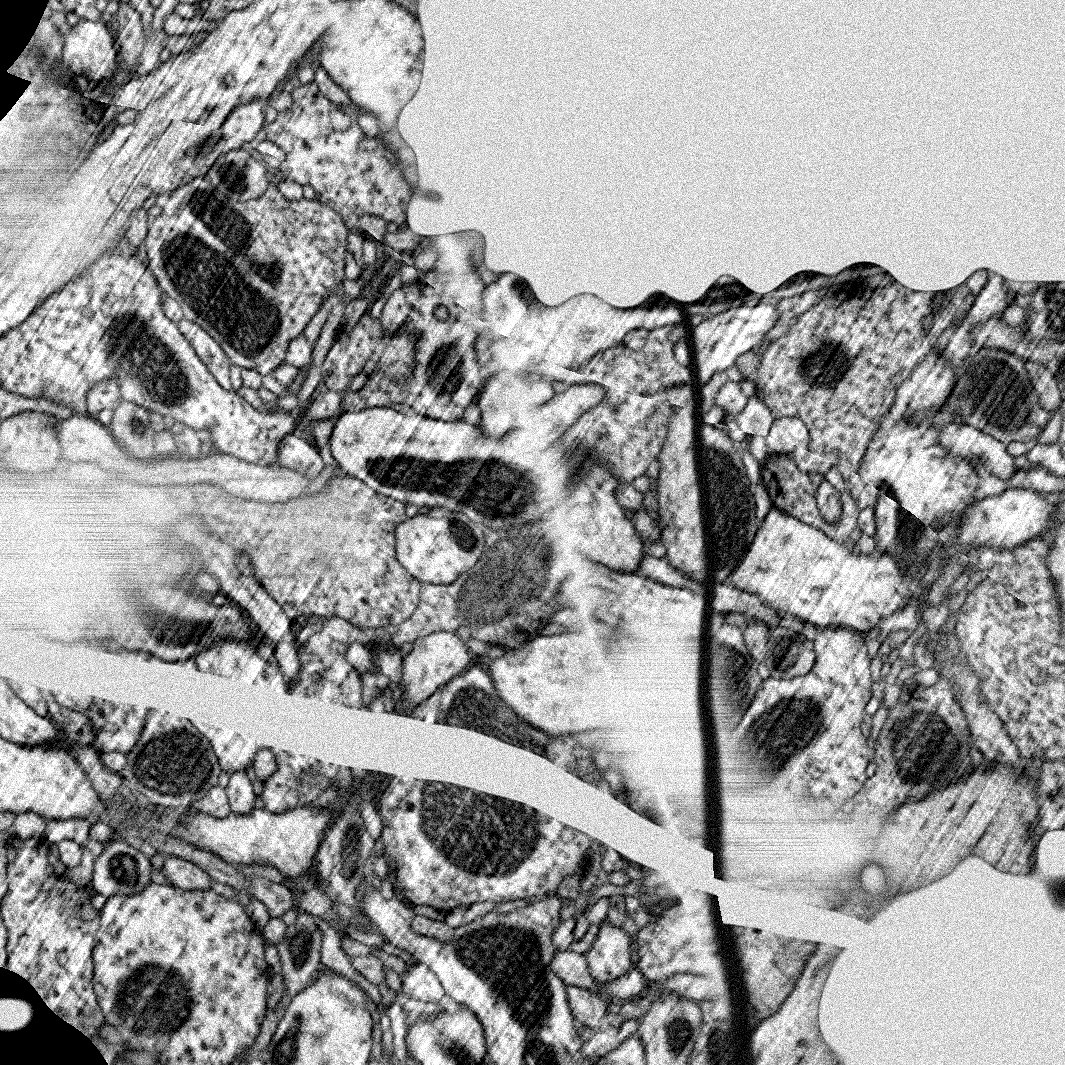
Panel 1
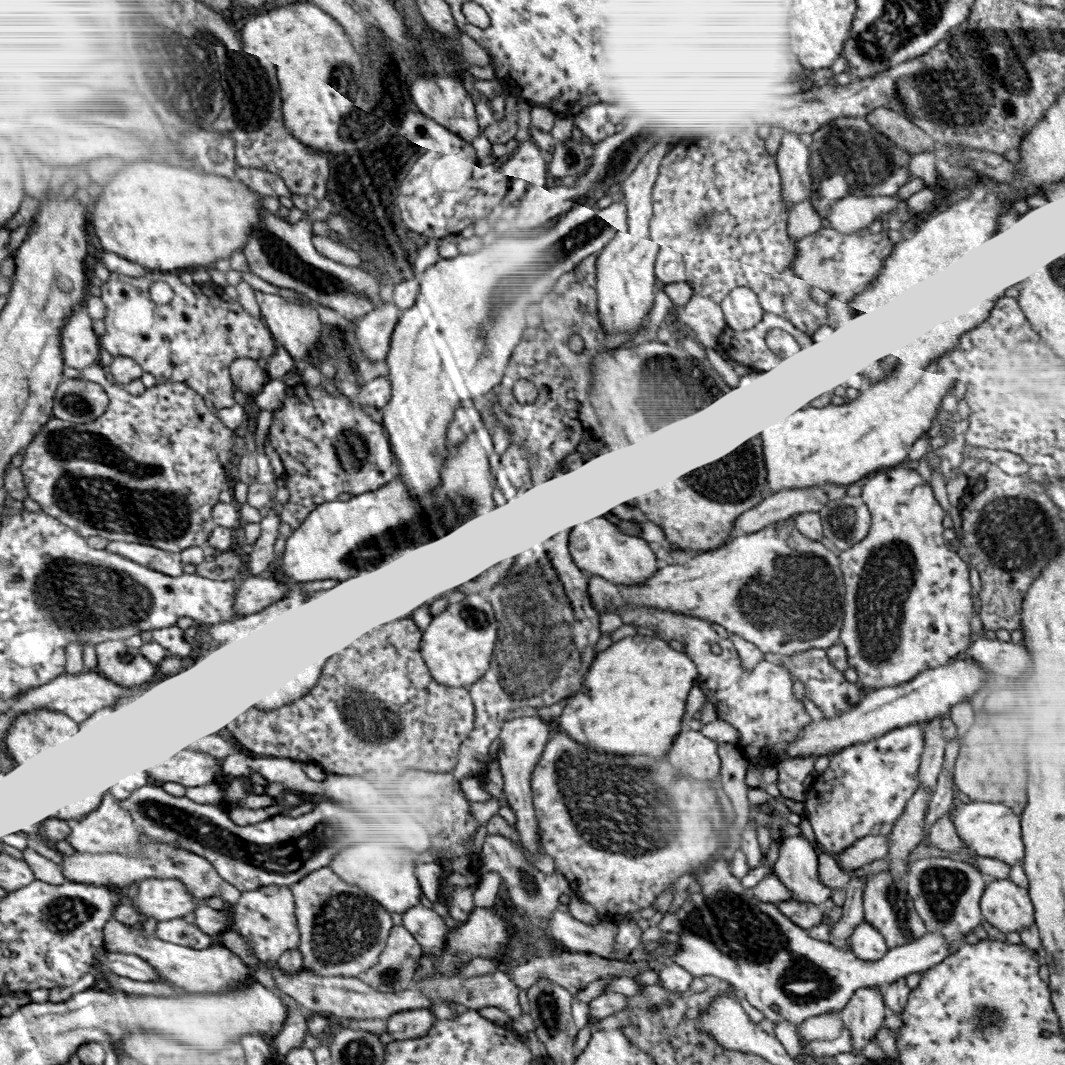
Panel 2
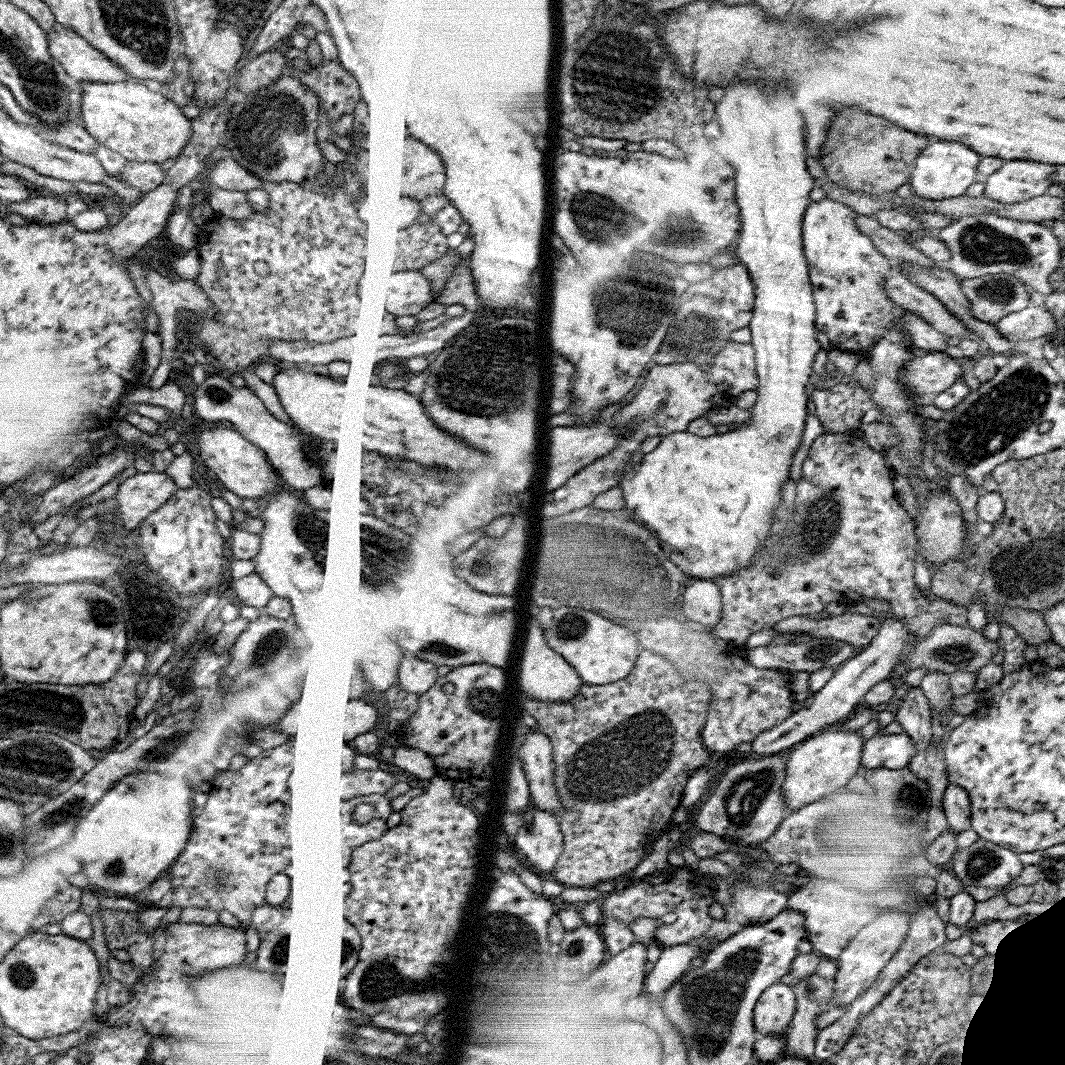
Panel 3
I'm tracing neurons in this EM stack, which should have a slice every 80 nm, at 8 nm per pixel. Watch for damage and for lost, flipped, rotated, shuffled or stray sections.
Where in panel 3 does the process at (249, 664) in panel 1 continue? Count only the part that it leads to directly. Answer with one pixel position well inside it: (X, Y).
(824, 762)

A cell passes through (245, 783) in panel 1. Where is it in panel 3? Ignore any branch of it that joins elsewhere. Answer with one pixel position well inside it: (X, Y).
(896, 750)

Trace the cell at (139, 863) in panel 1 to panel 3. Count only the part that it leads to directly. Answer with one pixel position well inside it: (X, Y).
(986, 864)

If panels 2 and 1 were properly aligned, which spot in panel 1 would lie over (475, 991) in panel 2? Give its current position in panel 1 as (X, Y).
(251, 880)

